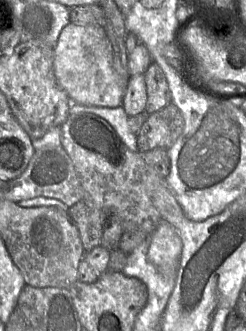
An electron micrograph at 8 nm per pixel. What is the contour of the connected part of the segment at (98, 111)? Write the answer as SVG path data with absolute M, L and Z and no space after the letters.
M72 103L69 109L71 113L93 113L110 123L115 129L124 144L132 151L138 152L137 134L132 132L129 127L129 116L121 106L115 108L87 106L78 103Z

